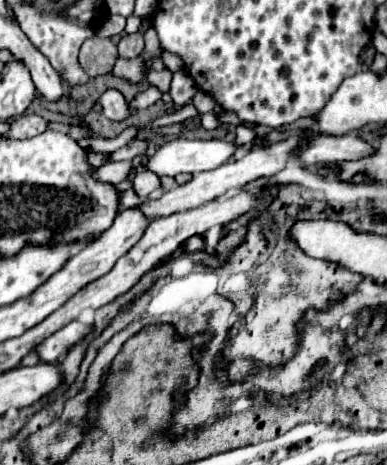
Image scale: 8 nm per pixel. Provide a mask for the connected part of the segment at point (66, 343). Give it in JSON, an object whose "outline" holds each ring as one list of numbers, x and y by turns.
{"outline":[[70,322,64,328,60,328,58,332,54,332,52,336,48,336,44,342,40,342,34,348,34,352,38,354,40,362,52,364,52,362,60,360,70,350,70,346,80,342,90,332,90,328,92,326,86,326,80,322]]}

